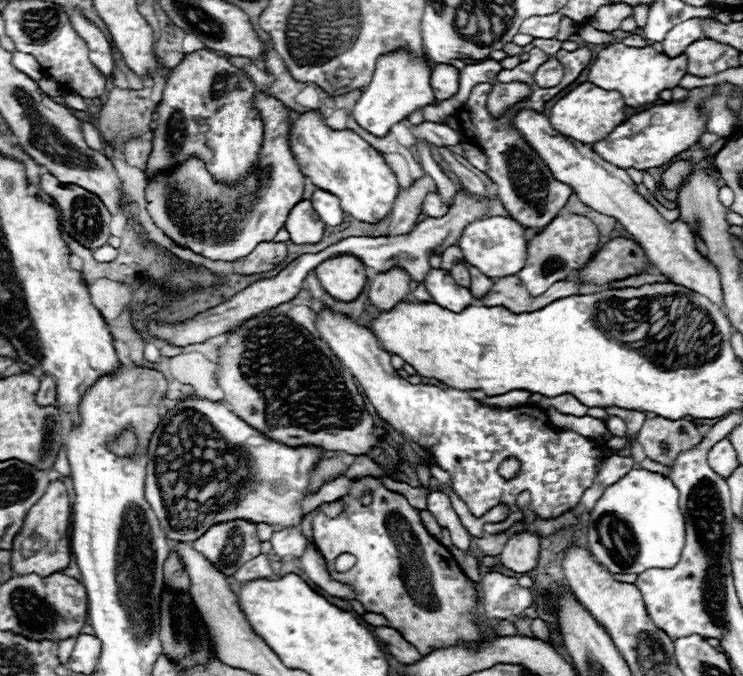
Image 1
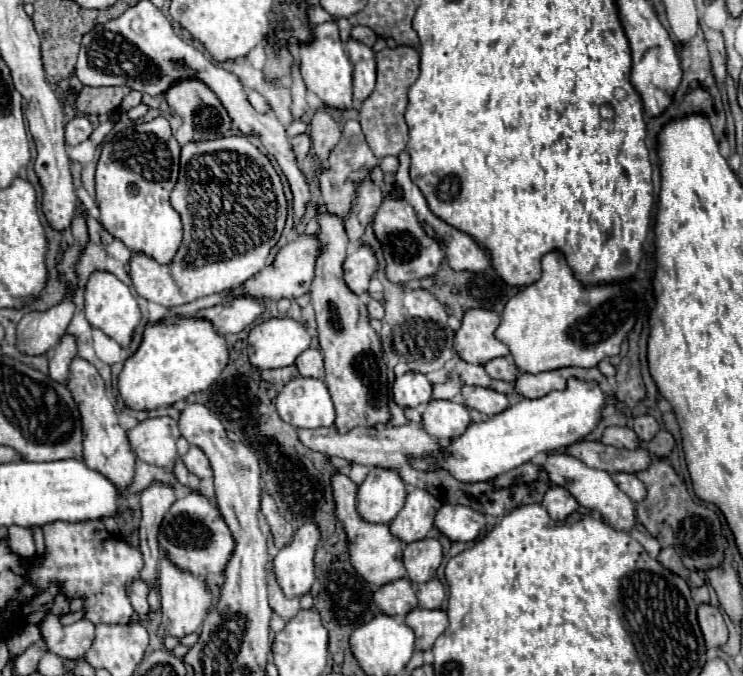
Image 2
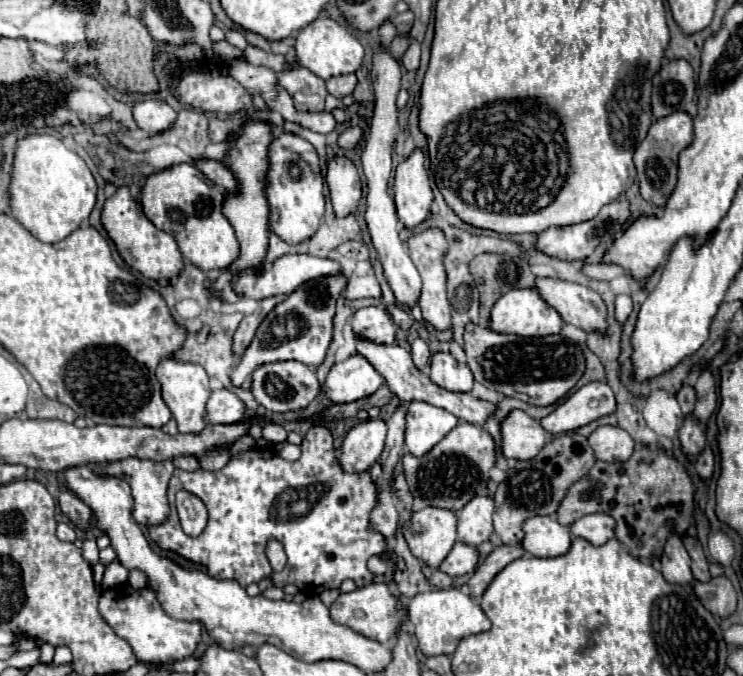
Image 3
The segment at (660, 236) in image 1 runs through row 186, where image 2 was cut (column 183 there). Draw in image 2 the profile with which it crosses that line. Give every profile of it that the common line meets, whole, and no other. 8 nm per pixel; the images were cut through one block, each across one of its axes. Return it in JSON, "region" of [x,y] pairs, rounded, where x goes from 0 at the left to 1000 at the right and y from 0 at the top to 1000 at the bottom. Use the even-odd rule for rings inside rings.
{"region":[[[223,822],[213,840],[213,867],[215,867],[215,891],[218,891],[218,920],[213,926],[213,941],[237,941],[245,944],[250,938],[266,935],[280,902],[285,899],[285,882],[272,855],[264,855],[242,840],[237,840]]]}

